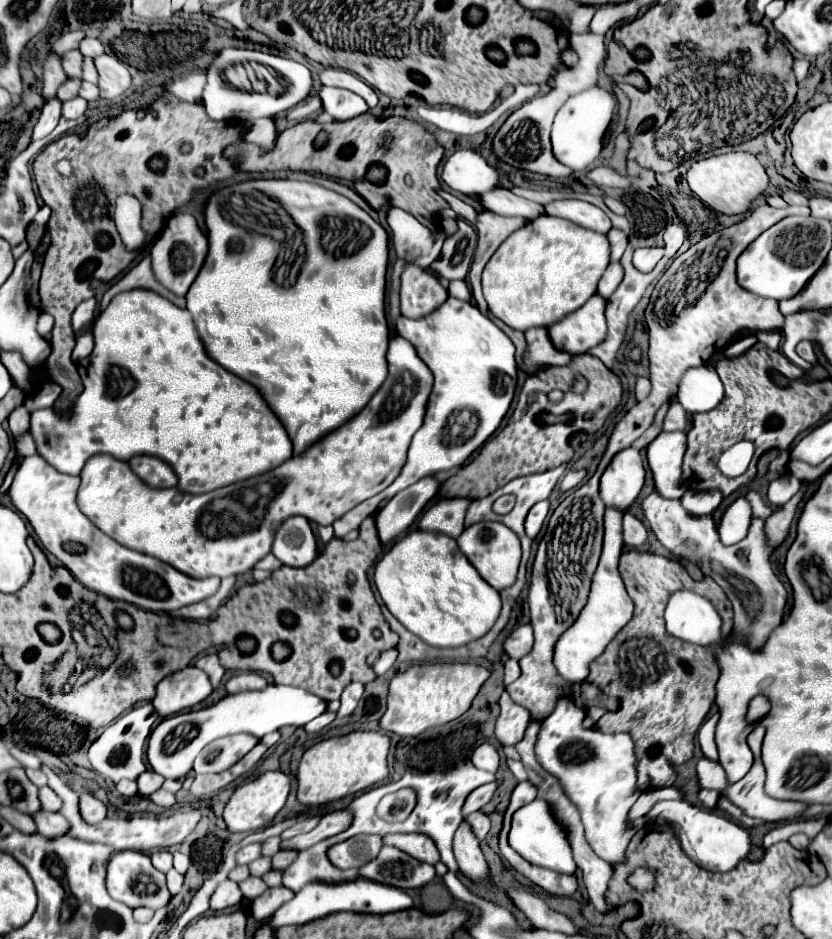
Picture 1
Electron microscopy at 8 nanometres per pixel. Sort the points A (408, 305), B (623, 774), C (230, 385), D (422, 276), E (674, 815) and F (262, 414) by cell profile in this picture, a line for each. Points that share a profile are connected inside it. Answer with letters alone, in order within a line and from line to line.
A D
B
C F
E

